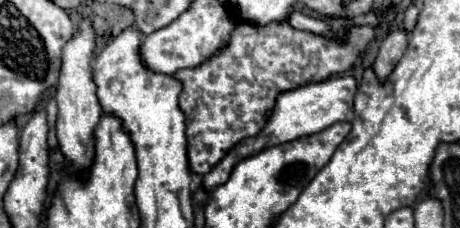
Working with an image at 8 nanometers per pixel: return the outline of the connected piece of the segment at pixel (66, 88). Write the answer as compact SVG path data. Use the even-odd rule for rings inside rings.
M82 20L78 26L78 34L64 46L62 56L62 72L58 78L58 120L56 134L60 142L60 150L70 164L76 168L88 168L92 164L92 132L100 122L102 108L96 98L96 86L92 82L92 50L94 50L94 30L88 20Z

